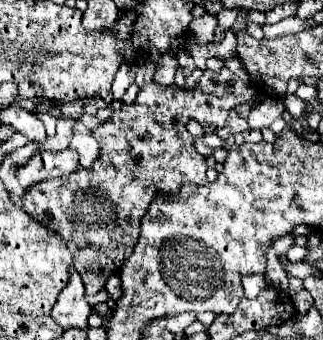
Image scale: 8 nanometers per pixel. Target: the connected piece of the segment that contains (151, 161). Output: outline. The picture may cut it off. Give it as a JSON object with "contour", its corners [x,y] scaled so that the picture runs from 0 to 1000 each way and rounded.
{"contour":[[[700,197],[681,209],[638,203],[601,262],[520,250],[495,268],[433,268],[409,309],[378,309],[365,332],[285,379],[316,444],[279,497],[241,497],[211,521],[111,538],[99,562],[74,562],[74,621],[130,668],[173,679],[223,738],[229,791],[254,809],[266,868],[316,856],[334,809],[365,803],[372,774],[409,750],[433,691],[433,644],[452,632],[464,585],[489,565],[539,574],[570,538],[644,538],[638,468],[601,438],[601,409],[576,391],[591,341],[628,324],[635,365],[687,376],[715,321],[799,291],[805,274],[731,232]]]}

